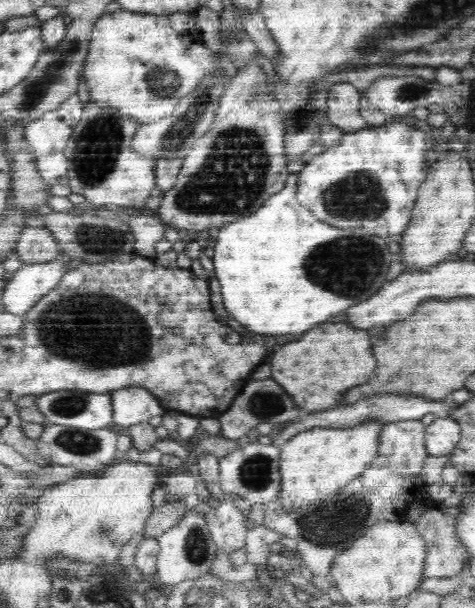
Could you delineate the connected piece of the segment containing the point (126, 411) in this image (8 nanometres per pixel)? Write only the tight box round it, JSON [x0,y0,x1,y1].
[110,388,165,431]

